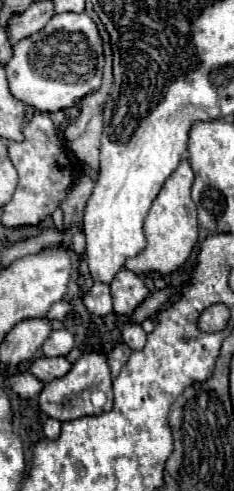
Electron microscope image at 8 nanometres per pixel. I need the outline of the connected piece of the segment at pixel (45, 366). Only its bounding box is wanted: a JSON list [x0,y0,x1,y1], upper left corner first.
[31,358,71,384]

